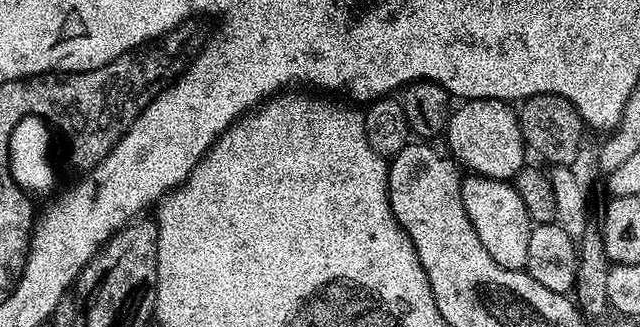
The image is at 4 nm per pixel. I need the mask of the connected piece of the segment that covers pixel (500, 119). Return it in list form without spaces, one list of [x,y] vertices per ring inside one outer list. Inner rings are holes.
[[[467,100],[452,109],[447,137],[452,159],[469,167],[470,173],[512,181],[526,167],[527,149],[521,133],[518,109],[504,100]]]

